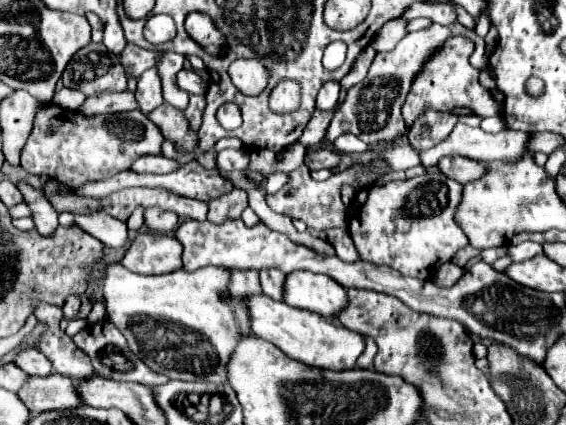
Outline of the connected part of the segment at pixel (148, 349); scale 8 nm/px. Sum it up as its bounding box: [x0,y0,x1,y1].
[103,263,239,383]

